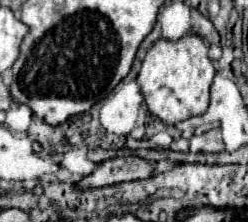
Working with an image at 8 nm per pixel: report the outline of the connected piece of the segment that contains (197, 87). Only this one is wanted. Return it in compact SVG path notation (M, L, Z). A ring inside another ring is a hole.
M185 35L177 41L159 39L147 51L137 83L145 97L151 115L167 125L175 125L187 117L203 115L209 107L209 87L215 75L215 65L209 57L209 45L199 35Z

